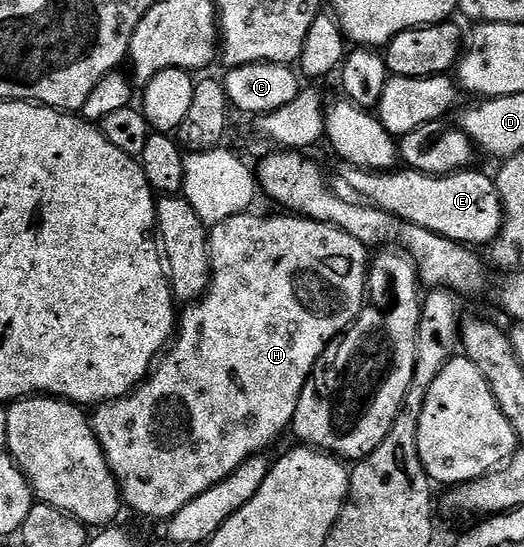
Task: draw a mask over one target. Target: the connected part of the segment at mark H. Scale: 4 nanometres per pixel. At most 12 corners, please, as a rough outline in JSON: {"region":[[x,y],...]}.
{"region":[[210,227],[211,287],[91,427],[170,520],[294,423],[369,250]]}

